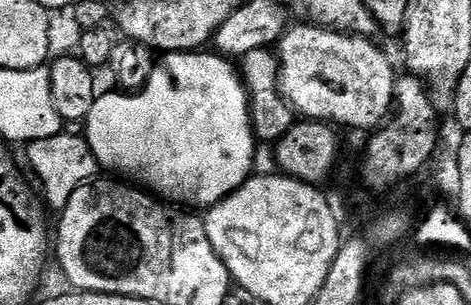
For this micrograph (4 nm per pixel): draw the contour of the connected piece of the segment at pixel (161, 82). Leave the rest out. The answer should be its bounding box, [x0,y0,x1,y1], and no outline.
[84,51,256,207]

